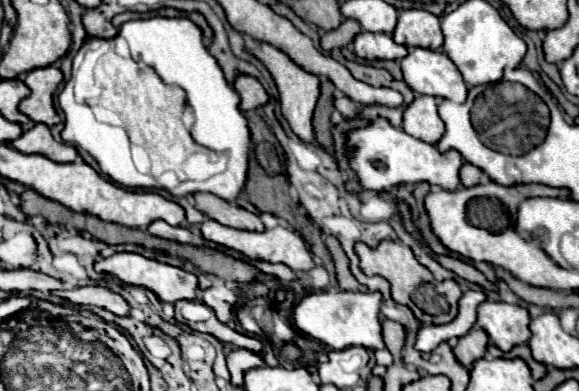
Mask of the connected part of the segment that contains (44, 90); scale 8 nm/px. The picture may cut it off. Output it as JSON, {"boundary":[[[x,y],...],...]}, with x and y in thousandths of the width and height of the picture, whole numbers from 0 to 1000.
{"boundary":[[[95,169],[60,174],[43,194],[43,215],[54,225],[54,246],[36,256],[33,281],[60,312],[92,322],[102,312],[102,292],[92,271],[92,235],[98,230],[109,189]]]}

